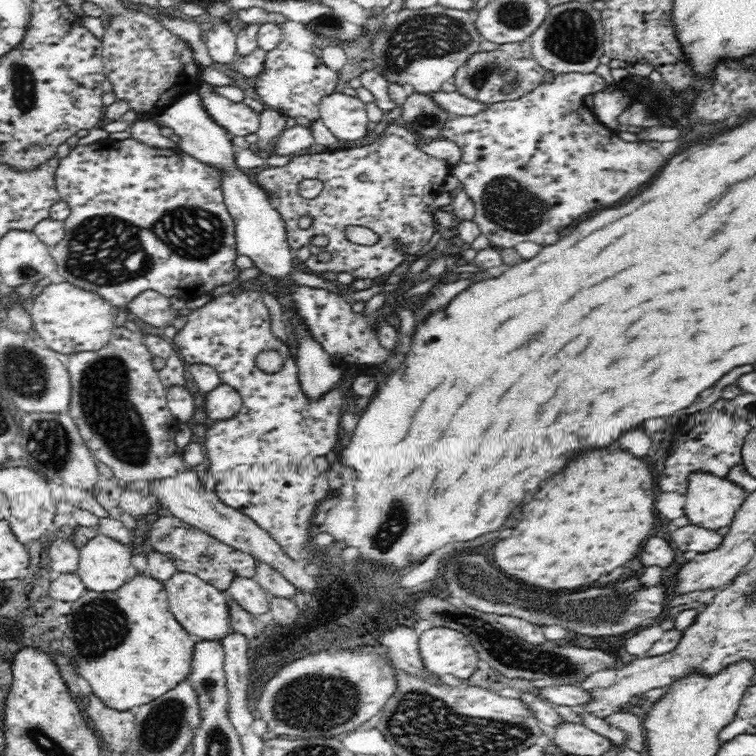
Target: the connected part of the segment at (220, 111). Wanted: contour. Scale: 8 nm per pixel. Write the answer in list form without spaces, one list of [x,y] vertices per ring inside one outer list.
[[[197,53],[194,58],[197,64],[200,66],[200,86],[196,91],[198,97],[200,97],[200,107],[208,113],[209,117],[216,123],[218,126],[224,128],[226,133],[236,136],[252,136],[256,135],[256,132],[259,129],[259,116],[252,112],[248,106],[245,106],[243,102],[236,104],[236,102],[231,102],[228,98],[224,98],[216,92],[215,87],[212,87],[212,84],[203,80],[204,69],[208,66],[212,66],[212,59],[207,53]]]

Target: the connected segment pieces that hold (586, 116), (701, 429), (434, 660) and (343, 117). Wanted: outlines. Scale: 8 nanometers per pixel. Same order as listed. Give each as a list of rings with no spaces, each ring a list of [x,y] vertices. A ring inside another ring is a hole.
[[[595,73],[558,74],[552,84],[542,84],[540,88],[534,88],[532,93],[521,97],[519,100],[495,103],[489,106],[489,110],[476,116],[460,116],[459,118],[453,116],[452,120],[448,122],[443,133],[444,139],[456,142],[458,147],[462,149],[462,158],[451,169],[450,174],[457,176],[459,179],[459,190],[464,191],[468,199],[472,199],[475,208],[473,221],[480,227],[480,232],[488,238],[492,246],[495,248],[512,248],[516,244],[526,241],[534,242],[534,244],[544,244],[544,238],[546,238],[548,232],[554,232],[554,230],[558,230],[562,226],[578,224],[582,218],[585,219],[587,216],[590,218],[592,214],[604,211],[606,208],[614,206],[616,202],[632,196],[634,190],[640,190],[640,186],[648,184],[656,176],[656,172],[664,166],[664,156],[656,148],[650,148],[649,143],[642,141],[630,143],[621,140],[618,133],[604,127],[593,113],[593,110],[585,105],[585,97],[587,95],[594,95],[596,92],[601,92],[606,86],[608,85],[605,81]],[[608,138],[612,138],[614,144],[600,144],[600,142],[606,142]]]
[[[702,410],[694,412],[686,418],[684,428],[678,430],[674,442],[672,442],[672,451],[664,460],[664,467],[658,484],[660,490],[664,492],[676,491],[685,494],[688,484],[688,475],[692,471],[706,471],[718,476],[727,476],[732,466],[737,465],[741,460],[742,447],[748,432],[752,430],[750,421],[738,415],[732,415],[721,410]]]
[[[433,626],[419,636],[420,655],[426,670],[451,681],[469,679],[476,672],[479,654],[464,633],[446,626]]]
[[[334,92],[319,105],[319,118],[338,140],[356,141],[366,136],[369,118],[365,105],[354,96]]]

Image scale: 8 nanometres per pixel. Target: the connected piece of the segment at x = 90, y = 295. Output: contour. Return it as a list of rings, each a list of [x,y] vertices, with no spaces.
[[[57,278],[43,288],[43,292],[32,302],[27,303],[32,315],[35,332],[41,336],[48,348],[69,355],[75,352],[100,350],[110,342],[115,329],[117,308],[106,302],[98,293],[74,286]]]

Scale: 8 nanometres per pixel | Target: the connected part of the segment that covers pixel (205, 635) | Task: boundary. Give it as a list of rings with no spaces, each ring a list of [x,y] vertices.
[[[177,571],[165,582],[167,599],[171,612],[184,629],[198,639],[220,639],[232,631],[226,593],[205,582],[202,578],[188,572]]]

